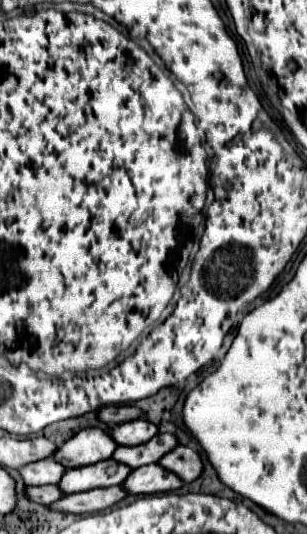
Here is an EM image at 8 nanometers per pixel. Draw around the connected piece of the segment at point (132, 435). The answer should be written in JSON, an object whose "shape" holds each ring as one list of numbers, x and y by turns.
{"shape":[[137,418,125,424,115,424,109,428,109,434,119,446,139,446,151,440,157,434,157,426,147,418]]}

